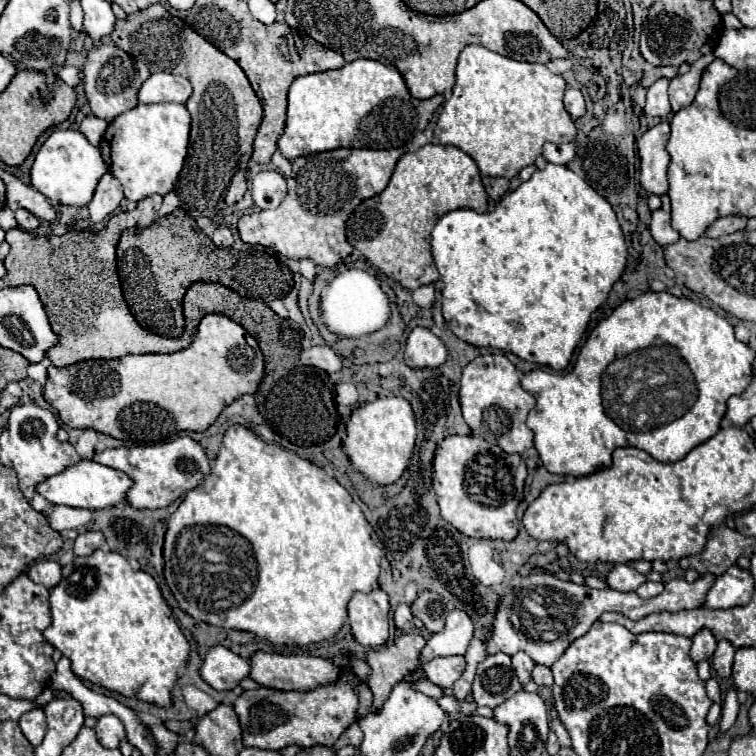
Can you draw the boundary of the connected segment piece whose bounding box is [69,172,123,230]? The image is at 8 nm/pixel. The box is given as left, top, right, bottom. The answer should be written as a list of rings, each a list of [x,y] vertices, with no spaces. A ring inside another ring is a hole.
[[[103,174],[103,178],[97,184],[95,196],[89,202],[89,219],[76,221],[69,228],[77,230],[86,230],[93,224],[101,222],[103,218],[107,218],[109,214],[113,214],[119,208],[119,202],[123,200],[123,188],[119,184],[119,180],[113,174]]]

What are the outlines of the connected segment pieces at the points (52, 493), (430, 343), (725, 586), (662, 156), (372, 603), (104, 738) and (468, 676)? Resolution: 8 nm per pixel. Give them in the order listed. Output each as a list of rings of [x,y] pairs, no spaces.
[[[81,460],[57,476],[51,476],[49,480],[41,482],[37,486],[37,492],[47,498],[51,504],[63,504],[71,508],[87,508],[87,510],[101,510],[113,504],[119,504],[125,498],[125,492],[131,488],[131,480],[125,472],[113,470],[109,466],[97,464],[93,460]]]
[[[415,328],[405,344],[405,364],[409,368],[439,368],[447,358],[443,342],[427,328]]]
[[[731,566],[711,586],[705,600],[705,608],[745,606],[753,598],[753,592],[755,592],[753,574],[739,566]]]
[[[663,120],[657,126],[649,128],[637,142],[639,158],[641,158],[641,186],[651,194],[665,194],[669,188],[667,182],[667,164],[669,154],[665,144],[669,140],[669,122]]]
[[[375,588],[369,594],[357,592],[347,608],[351,630],[359,644],[375,648],[387,642],[389,594],[385,590]]]
[[[111,714],[97,718],[95,732],[97,732],[101,746],[105,746],[105,748],[119,748],[119,744],[123,740],[127,740],[125,726],[121,724],[121,720],[117,716],[111,716]]]
[[[467,670],[455,684],[453,684],[453,690],[455,690],[455,696],[457,696],[457,700],[465,700],[465,696],[471,692],[471,682],[473,682],[473,678],[475,678],[475,672],[471,672],[471,670]]]

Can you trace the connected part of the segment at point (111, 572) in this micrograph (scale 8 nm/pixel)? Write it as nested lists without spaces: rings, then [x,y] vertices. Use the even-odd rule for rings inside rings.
[[[103,550],[85,558],[77,556],[71,564],[63,566],[61,572],[61,584],[51,588],[51,626],[43,632],[45,640],[71,660],[71,670],[79,678],[121,692],[123,696],[135,696],[157,706],[169,706],[177,672],[185,666],[189,656],[189,644],[153,576],[143,570],[133,570],[121,554]]]

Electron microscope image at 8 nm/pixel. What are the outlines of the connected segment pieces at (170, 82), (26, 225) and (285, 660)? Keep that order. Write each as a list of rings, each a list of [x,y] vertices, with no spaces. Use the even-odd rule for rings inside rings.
[[[155,72],[139,90],[139,102],[153,104],[153,102],[181,102],[185,104],[191,96],[193,88],[187,78],[169,74],[169,72]]]
[[[23,208],[15,212],[15,220],[17,220],[17,224],[19,224],[23,230],[27,230],[27,232],[35,232],[37,226],[41,224],[29,210],[23,210]]]
[[[259,650],[251,656],[249,678],[265,688],[275,686],[275,690],[311,690],[315,686],[333,682],[337,674],[339,670],[335,668],[335,664],[321,656],[285,656],[285,654],[269,654]]]

